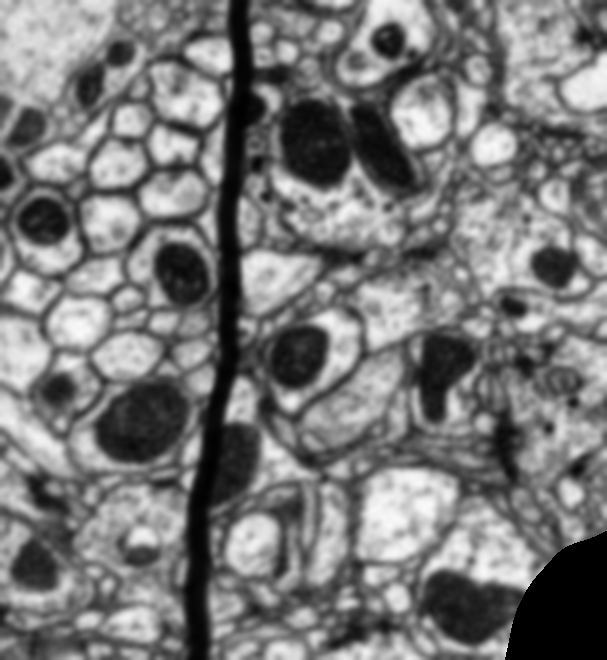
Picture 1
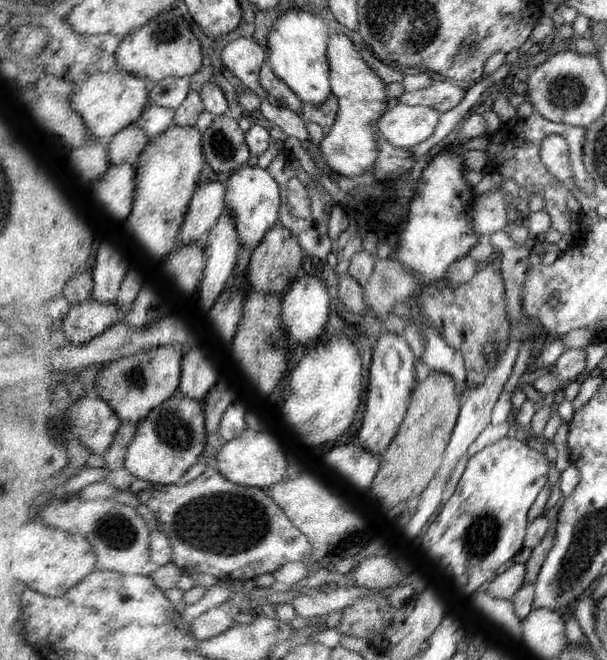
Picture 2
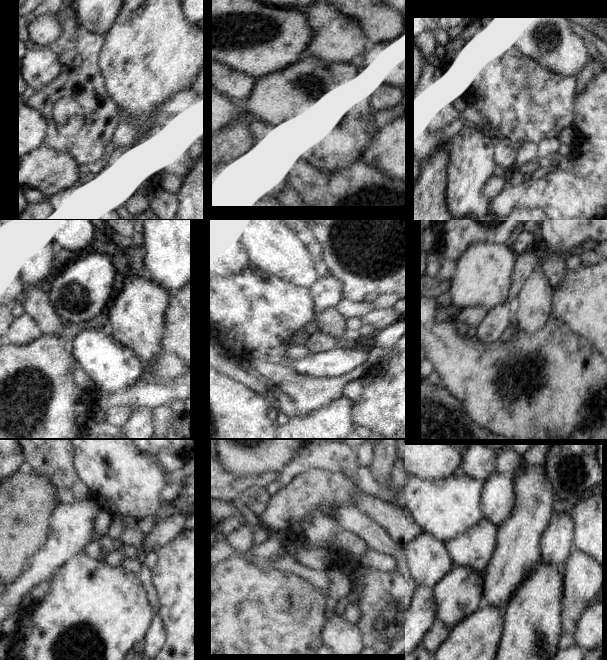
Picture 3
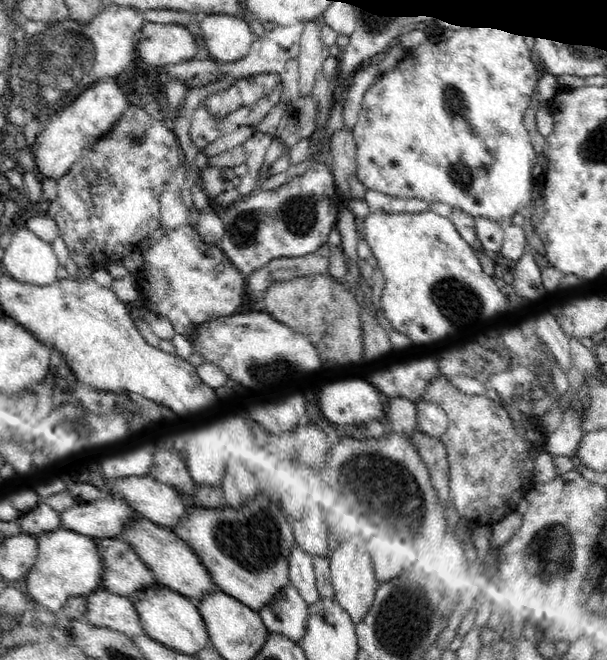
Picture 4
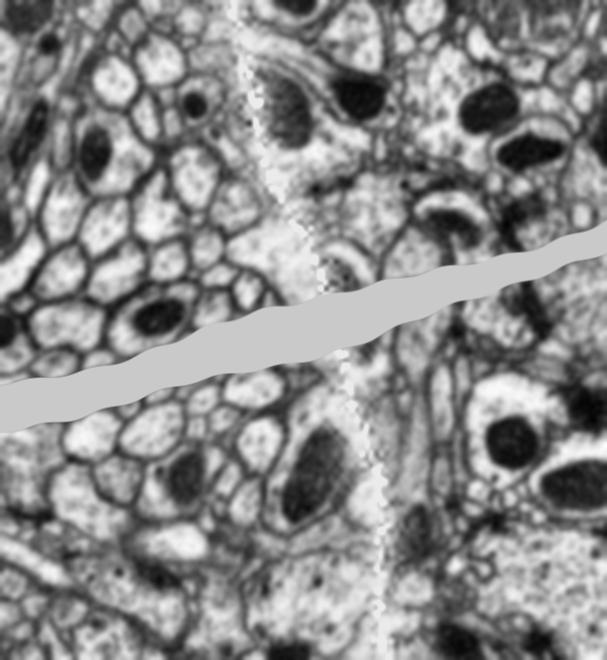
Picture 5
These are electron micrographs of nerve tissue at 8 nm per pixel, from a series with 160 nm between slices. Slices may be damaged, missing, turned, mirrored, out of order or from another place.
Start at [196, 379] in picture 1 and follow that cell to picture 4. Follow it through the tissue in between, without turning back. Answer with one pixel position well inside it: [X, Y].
[310, 442]

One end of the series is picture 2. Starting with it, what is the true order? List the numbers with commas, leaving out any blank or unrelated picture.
2, 3, 4, 1, 5

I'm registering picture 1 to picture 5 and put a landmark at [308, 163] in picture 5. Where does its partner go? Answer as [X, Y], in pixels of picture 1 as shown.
[338, 241]

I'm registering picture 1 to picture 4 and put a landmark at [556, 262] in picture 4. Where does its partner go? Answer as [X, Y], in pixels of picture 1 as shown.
[334, 650]

